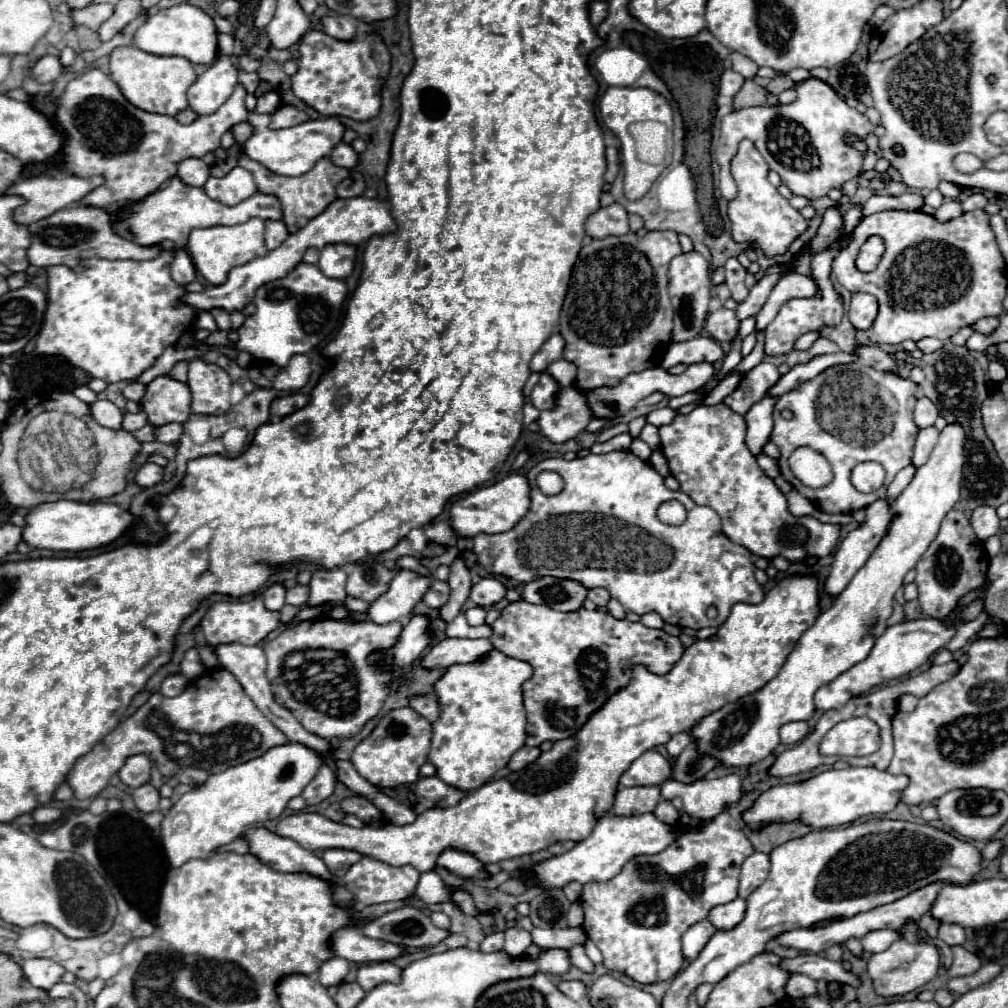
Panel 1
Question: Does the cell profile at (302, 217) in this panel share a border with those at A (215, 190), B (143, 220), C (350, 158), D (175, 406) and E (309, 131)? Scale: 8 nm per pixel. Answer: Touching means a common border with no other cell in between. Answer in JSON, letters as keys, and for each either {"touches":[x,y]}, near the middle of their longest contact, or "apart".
{"A":{"touches":[251,175]},"B":{"touches":[276,200]},"C":{"touches":[338,165]},"D":"apart","E":{"touches":[290,175]}}

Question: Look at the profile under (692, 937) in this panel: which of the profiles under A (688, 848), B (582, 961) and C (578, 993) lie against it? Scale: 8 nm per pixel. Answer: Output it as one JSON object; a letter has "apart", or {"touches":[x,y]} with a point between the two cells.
{"A":{"touches":[685,930]},"B":"apart","C":"apart"}

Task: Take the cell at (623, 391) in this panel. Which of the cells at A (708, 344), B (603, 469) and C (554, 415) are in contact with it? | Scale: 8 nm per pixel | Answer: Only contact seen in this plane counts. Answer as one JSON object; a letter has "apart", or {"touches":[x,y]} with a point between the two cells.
{"A":{"touches":[699,362]},"B":"apart","C":{"touches":[587,403]}}

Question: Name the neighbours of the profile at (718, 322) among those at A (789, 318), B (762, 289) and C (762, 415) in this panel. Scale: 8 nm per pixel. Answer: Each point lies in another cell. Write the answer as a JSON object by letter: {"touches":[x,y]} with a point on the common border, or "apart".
{"A":"apart","B":{"touches":[735,316]},"C":"apart"}

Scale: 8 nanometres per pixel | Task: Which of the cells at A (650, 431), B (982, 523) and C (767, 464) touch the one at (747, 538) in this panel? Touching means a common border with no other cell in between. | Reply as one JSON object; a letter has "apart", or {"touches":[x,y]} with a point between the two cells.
{"A":{"touches":[659,439]},"B":"apart","C":{"touches":[763,470]}}

